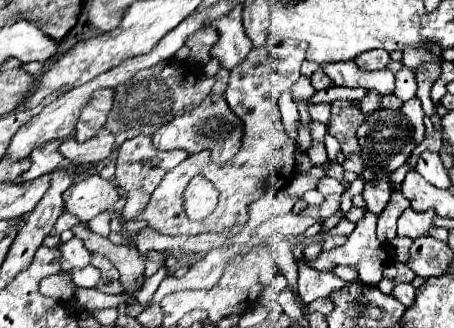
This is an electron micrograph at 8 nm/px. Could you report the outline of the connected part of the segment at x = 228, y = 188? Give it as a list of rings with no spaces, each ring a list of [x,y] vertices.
[[[285,41],[275,45],[269,51],[265,49],[251,51],[245,63],[233,69],[229,77],[229,85],[223,93],[231,111],[235,111],[235,115],[245,123],[245,139],[241,143],[241,151],[221,167],[217,167],[211,161],[209,151],[201,151],[197,155],[187,157],[183,163],[179,163],[175,169],[169,171],[169,175],[203,175],[207,181],[215,185],[215,189],[221,193],[221,203],[207,219],[191,221],[187,219],[183,207],[175,203],[169,205],[169,175],[163,177],[159,187],[153,191],[145,211],[137,219],[149,221],[151,229],[171,237],[221,231],[229,225],[245,223],[249,219],[249,205],[259,197],[263,197],[269,189],[285,187],[295,173],[295,157],[293,157],[295,145],[287,137],[281,125],[279,95],[301,77],[299,69],[301,69],[301,63],[305,61],[305,53],[307,53],[305,41]]]

